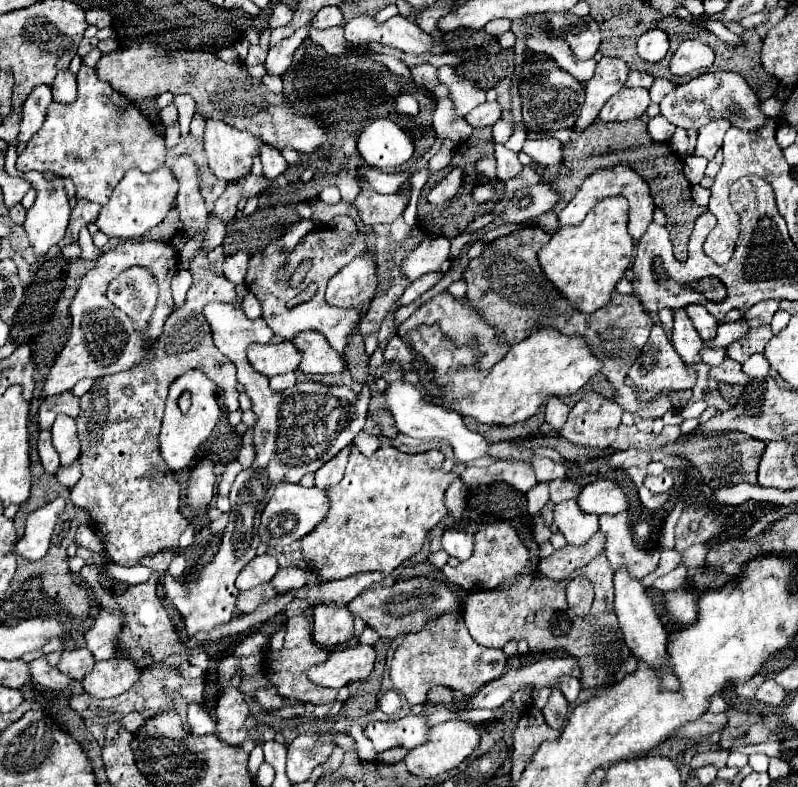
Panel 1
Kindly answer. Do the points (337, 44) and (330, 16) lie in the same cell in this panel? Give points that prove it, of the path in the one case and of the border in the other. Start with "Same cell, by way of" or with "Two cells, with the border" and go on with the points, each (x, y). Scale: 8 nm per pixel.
Two cells, with the border (311, 27), (314, 27), (314, 29), (322, 30), (329, 29), (330, 27), (341, 26)

